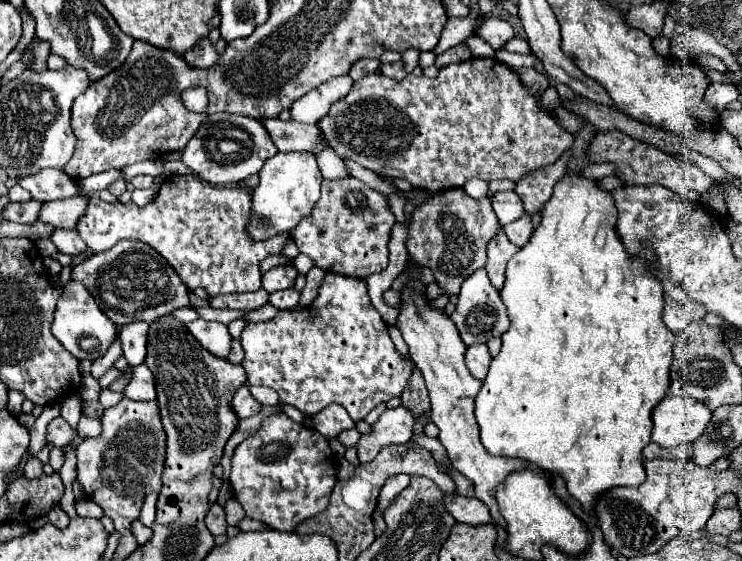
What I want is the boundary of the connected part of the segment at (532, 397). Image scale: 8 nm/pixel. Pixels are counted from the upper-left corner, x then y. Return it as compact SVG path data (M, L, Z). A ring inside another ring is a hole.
M570 172L564 174L550 196L550 200L540 210L540 224L532 232L526 246L522 246L508 262L506 266L506 282L500 290L502 302L508 308L510 316L510 330L502 334L502 350L492 360L488 376L484 380L484 386L476 398L476 420L480 424L480 436L484 448L494 456L510 456L510 458L524 458L532 464L538 464L542 470L550 474L562 474L566 480L568 492L582 504L582 508L590 514L592 506L596 502L596 496L608 488L614 486L640 486L646 478L644 474L644 458L642 448L650 442L650 430L652 430L652 410L654 406L668 394L670 386L670 366L674 360L672 348L674 348L674 334L666 328L662 322L662 310L664 310L664 292L662 282L652 274L648 260L640 256L632 256L618 230L618 210L614 206L614 198L608 190L598 188L598 180L582 176L582 172Z

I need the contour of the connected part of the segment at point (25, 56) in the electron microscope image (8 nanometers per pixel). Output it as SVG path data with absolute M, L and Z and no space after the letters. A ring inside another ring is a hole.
M32 38L32 44L22 52L22 62L28 62L28 70L30 72L42 72L46 70L46 60L50 56L50 44L46 40L40 38Z

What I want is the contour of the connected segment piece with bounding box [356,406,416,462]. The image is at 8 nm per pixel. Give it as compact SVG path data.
M406 406L386 410L372 426L370 436L362 436L358 442L358 460L370 462L382 446L406 444L414 434L414 414Z

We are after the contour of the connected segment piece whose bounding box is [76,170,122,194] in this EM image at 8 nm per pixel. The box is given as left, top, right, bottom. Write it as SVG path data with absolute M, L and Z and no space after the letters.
M106 170L106 172L100 172L100 174L92 174L92 176L84 178L84 180L78 180L76 184L78 184L80 192L94 194L98 190L108 188L108 184L112 184L118 178L122 178L122 172L120 170Z

